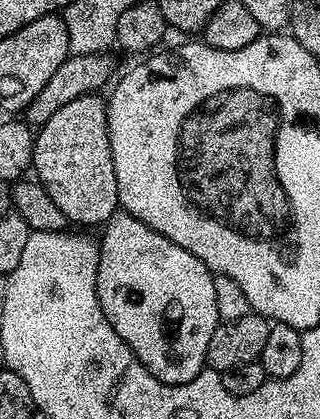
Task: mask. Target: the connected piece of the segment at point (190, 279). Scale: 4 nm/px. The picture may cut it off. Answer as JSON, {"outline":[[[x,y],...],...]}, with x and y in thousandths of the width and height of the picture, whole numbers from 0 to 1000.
{"outline":[[[378,499],[359,504],[353,518],[331,525],[316,551],[319,570],[313,568],[313,578],[306,580],[300,699],[313,718],[313,737],[325,747],[325,757],[338,757],[338,776],[350,776],[350,785],[394,816],[400,833],[413,833],[413,842],[425,842],[425,852],[444,864],[450,881],[463,881],[463,890],[475,890],[475,900],[488,900],[503,914],[584,914],[588,909],[600,909],[644,876],[650,814],[663,814],[663,795],[675,788],[688,768],[675,747],[669,656],[609,609],[588,604],[581,589],[550,585],[525,566],[513,566],[503,551],[463,547],[463,537],[450,527],[413,518],[400,506]]]}

